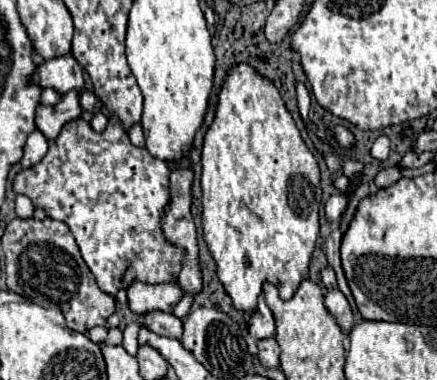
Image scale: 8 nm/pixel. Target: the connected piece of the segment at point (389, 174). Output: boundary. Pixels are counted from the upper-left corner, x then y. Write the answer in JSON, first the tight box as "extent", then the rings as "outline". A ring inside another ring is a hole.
{"extent":[375,167,403,189],"outline":[[[385,167],[385,169],[381,169],[381,171],[377,173],[375,185],[377,185],[379,189],[385,189],[385,187],[393,185],[395,181],[399,181],[401,177],[403,177],[403,175],[401,175],[401,169],[399,169],[399,167]]]}

